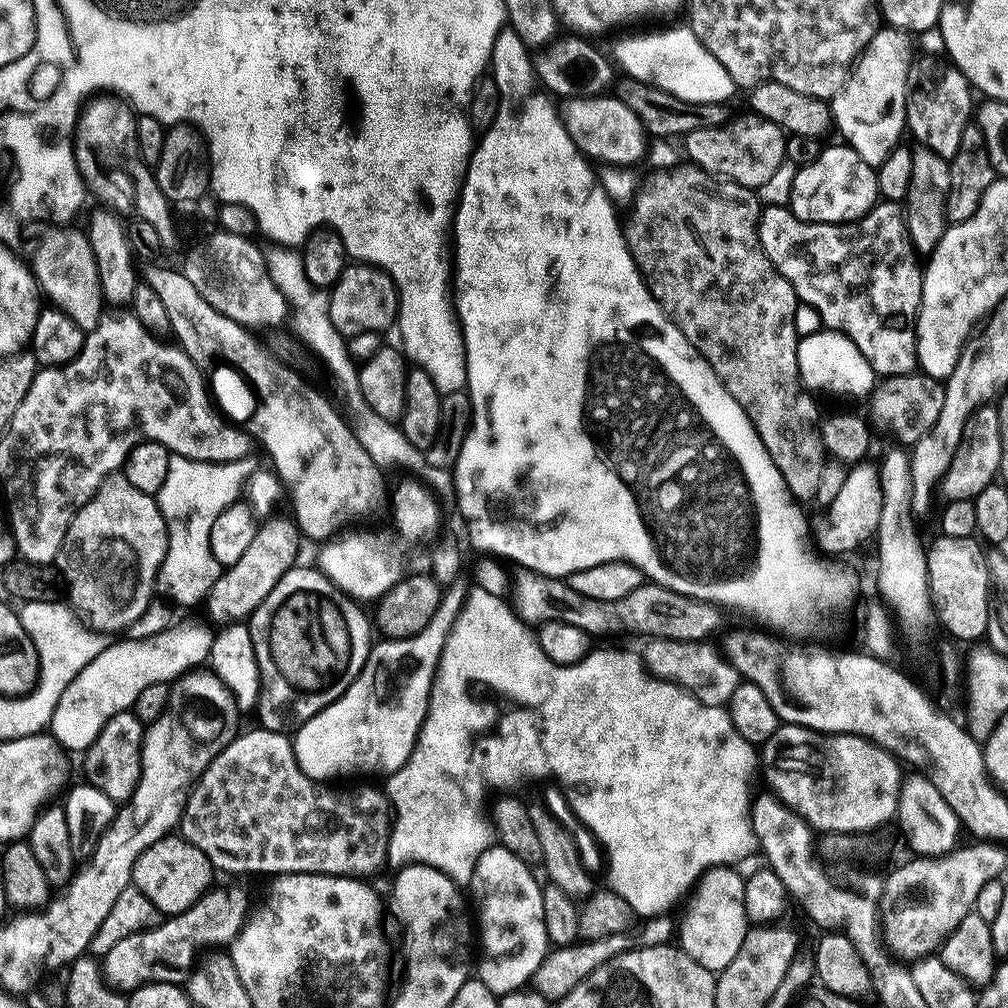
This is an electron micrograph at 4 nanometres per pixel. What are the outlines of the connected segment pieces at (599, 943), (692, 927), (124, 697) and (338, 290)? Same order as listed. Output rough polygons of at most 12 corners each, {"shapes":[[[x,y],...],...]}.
{"shapes":[[[671,915],[635,930],[549,951],[535,991],[558,1002],[598,966],[631,948],[669,943]],[[732,866],[696,881],[678,947],[719,974],[750,927],[745,877]],[[182,622],[105,645],[48,727],[86,752],[147,686],[201,667],[215,633]],[[349,263],[328,313],[345,338],[397,323],[396,283]]]}

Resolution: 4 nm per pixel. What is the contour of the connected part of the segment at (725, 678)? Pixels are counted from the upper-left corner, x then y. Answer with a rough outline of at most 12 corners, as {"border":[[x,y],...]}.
{"border":[[651,639],[642,659],[715,708],[742,675],[715,643]]}

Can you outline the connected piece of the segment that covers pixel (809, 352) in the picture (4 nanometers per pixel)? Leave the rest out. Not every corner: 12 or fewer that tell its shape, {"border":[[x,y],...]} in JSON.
{"border":[[842,332],[797,343],[801,381],[813,393],[867,397],[878,377]]}

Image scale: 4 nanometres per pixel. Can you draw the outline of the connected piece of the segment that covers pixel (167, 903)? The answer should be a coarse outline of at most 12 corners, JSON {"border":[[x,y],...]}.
{"border":[[169,834],[140,855],[132,884],[169,917],[213,887],[198,846]]}

